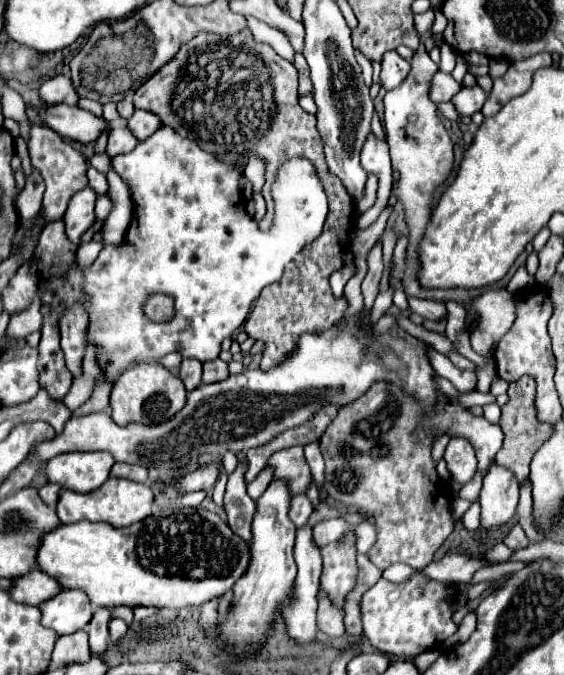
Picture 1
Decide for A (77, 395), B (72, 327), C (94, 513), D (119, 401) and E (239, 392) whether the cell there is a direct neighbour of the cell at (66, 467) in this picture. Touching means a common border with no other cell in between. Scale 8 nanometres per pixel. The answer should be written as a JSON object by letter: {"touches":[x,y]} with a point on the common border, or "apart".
{"A":"apart","B":"apart","C":{"touches":[88,491]},"D":"apart","E":{"touches":[85,451]}}

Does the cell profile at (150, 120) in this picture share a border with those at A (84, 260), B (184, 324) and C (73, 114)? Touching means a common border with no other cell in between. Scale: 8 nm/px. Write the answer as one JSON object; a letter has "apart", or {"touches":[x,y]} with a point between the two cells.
{"A":"apart","B":{"touches":[151,134]},"C":"apart"}

